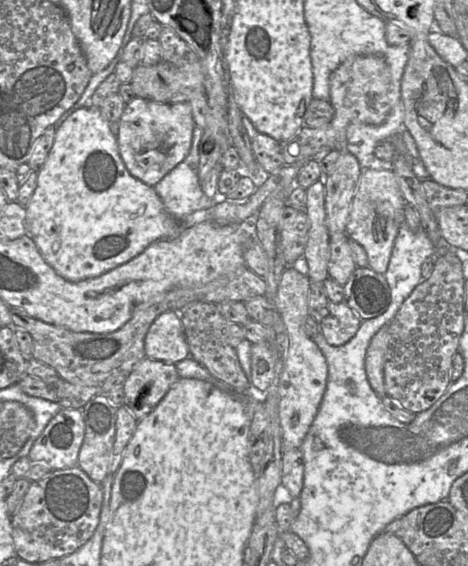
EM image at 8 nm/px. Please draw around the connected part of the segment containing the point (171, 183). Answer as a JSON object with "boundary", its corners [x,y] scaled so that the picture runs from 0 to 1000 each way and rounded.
{"boundary":[[[417,223],[406,267],[397,279],[368,299],[342,322],[327,329],[344,350],[357,373],[387,394],[393,403],[406,403],[425,390],[440,390],[442,385],[415,382],[417,373],[442,371],[466,357],[468,350],[442,348],[427,329],[423,314],[425,295],[425,254],[434,239],[434,226]]]}

